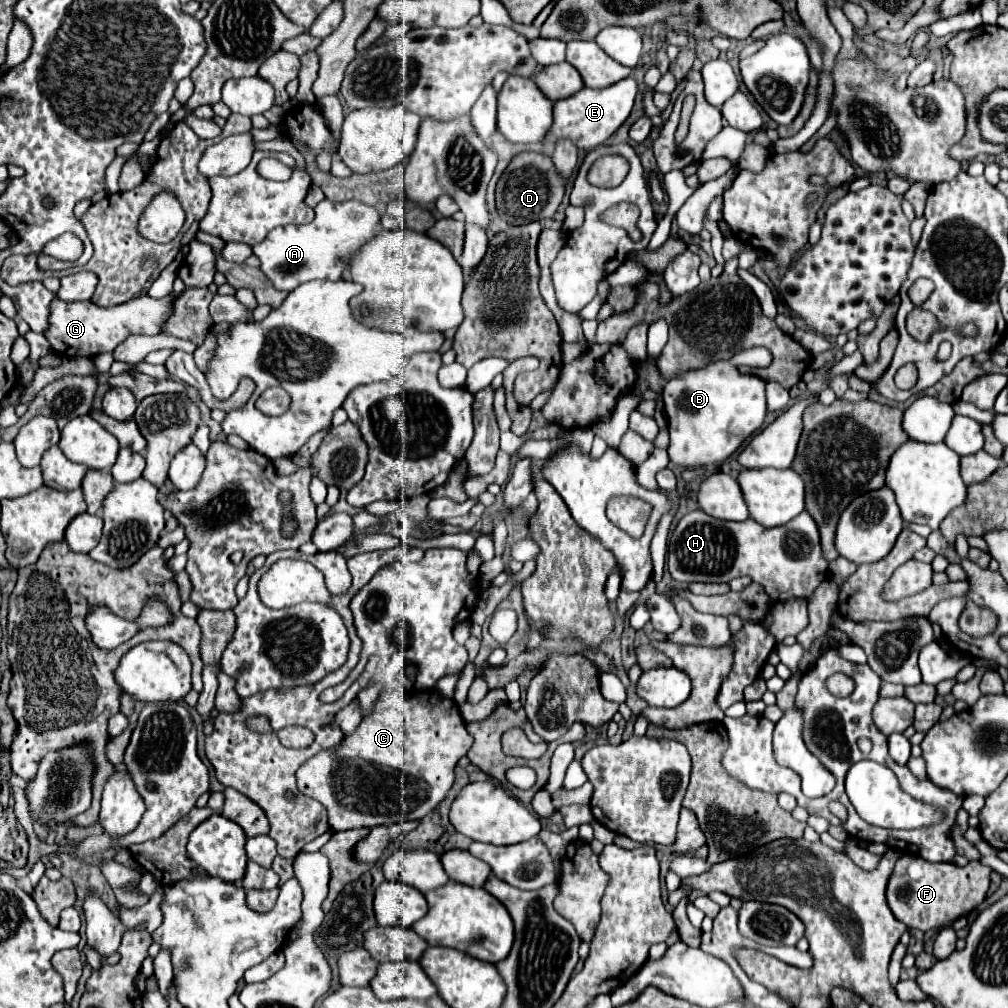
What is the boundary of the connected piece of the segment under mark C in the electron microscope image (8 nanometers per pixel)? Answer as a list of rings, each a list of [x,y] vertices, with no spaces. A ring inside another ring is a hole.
[[[398,687],[396,691],[380,693],[374,713],[364,719],[352,735],[344,737],[338,749],[312,757],[296,771],[298,791],[326,807],[334,831],[416,821],[434,811],[446,797],[454,785],[454,767],[458,759],[468,753],[470,745],[472,737],[468,735],[466,723],[452,699],[440,697],[434,689],[406,693],[404,687]]]

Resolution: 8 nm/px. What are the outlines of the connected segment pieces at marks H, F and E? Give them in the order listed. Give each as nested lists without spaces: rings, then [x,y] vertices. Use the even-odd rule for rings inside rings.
[[[696,509],[680,519],[676,529],[668,539],[668,569],[674,581],[678,583],[730,583],[736,577],[748,575],[754,583],[760,583],[768,597],[772,600],[787,601],[792,598],[810,599],[814,589],[826,579],[828,563],[820,551],[820,537],[814,519],[808,511],[802,511],[790,523],[782,527],[766,529],[754,519],[746,519],[744,523],[722,521],[706,515],[702,509]]]
[[[902,855],[896,861],[896,867],[888,881],[888,907],[894,917],[910,929],[926,933],[936,927],[946,927],[958,917],[968,915],[986,899],[990,873],[992,869],[984,867],[978,861],[970,861],[966,867],[958,867],[954,863],[928,863],[916,855]]]
[[[632,75],[604,89],[584,87],[576,95],[554,103],[554,125],[546,141],[556,143],[562,137],[570,137],[580,149],[594,149],[602,145],[628,119],[636,93],[638,93],[638,83]]]

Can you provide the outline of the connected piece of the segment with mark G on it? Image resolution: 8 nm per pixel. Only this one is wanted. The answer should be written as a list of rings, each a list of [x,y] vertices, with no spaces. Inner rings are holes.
[[[148,295],[132,299],[114,307],[98,307],[92,301],[66,303],[60,297],[54,297],[50,303],[50,317],[46,339],[60,357],[96,357],[100,353],[112,351],[130,335],[158,335],[160,325],[166,319],[172,305],[172,295],[166,299],[152,299]]]

